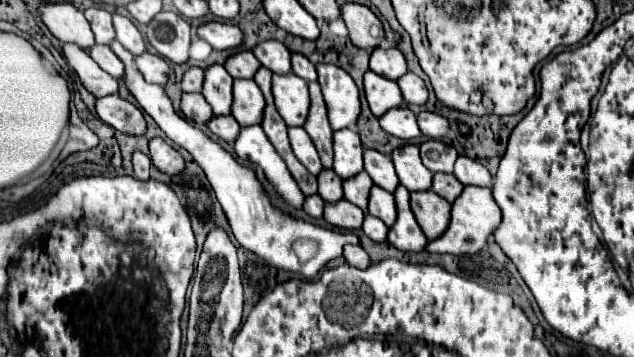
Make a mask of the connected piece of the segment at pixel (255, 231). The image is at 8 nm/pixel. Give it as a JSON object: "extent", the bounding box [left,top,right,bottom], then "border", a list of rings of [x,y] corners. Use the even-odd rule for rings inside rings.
{"extent":[111,41,359,279],"border":[[[113,41],[111,49],[125,63],[125,83],[127,83],[129,91],[133,93],[133,97],[137,99],[137,103],[143,107],[143,111],[153,117],[153,121],[165,131],[165,135],[169,139],[173,139],[179,147],[185,147],[193,155],[193,159],[201,165],[201,169],[205,171],[205,175],[207,175],[207,179],[209,179],[209,183],[211,183],[211,187],[213,187],[213,191],[217,195],[217,201],[221,203],[221,207],[225,211],[229,227],[231,227],[231,231],[233,231],[233,235],[235,235],[235,239],[239,241],[241,247],[245,247],[247,251],[255,253],[257,257],[263,257],[263,261],[267,261],[269,265],[273,265],[277,269],[299,273],[305,279],[313,279],[331,259],[337,259],[337,257],[343,255],[343,247],[347,243],[351,243],[351,245],[359,243],[355,233],[323,229],[323,227],[313,225],[313,223],[291,219],[291,217],[283,215],[281,211],[277,211],[271,205],[267,193],[263,191],[259,179],[255,177],[255,173],[249,167],[239,165],[219,143],[211,141],[201,129],[197,129],[195,125],[191,125],[185,119],[181,119],[175,113],[175,109],[171,105],[171,99],[167,97],[165,89],[159,87],[159,85],[151,85],[141,77],[139,69],[135,67],[133,55],[127,49],[123,49],[121,43]],[[297,239],[313,239],[313,241],[317,241],[319,243],[319,253],[313,259],[301,263],[297,259],[297,255],[293,253],[293,249],[291,249],[293,241],[297,241]]]}

